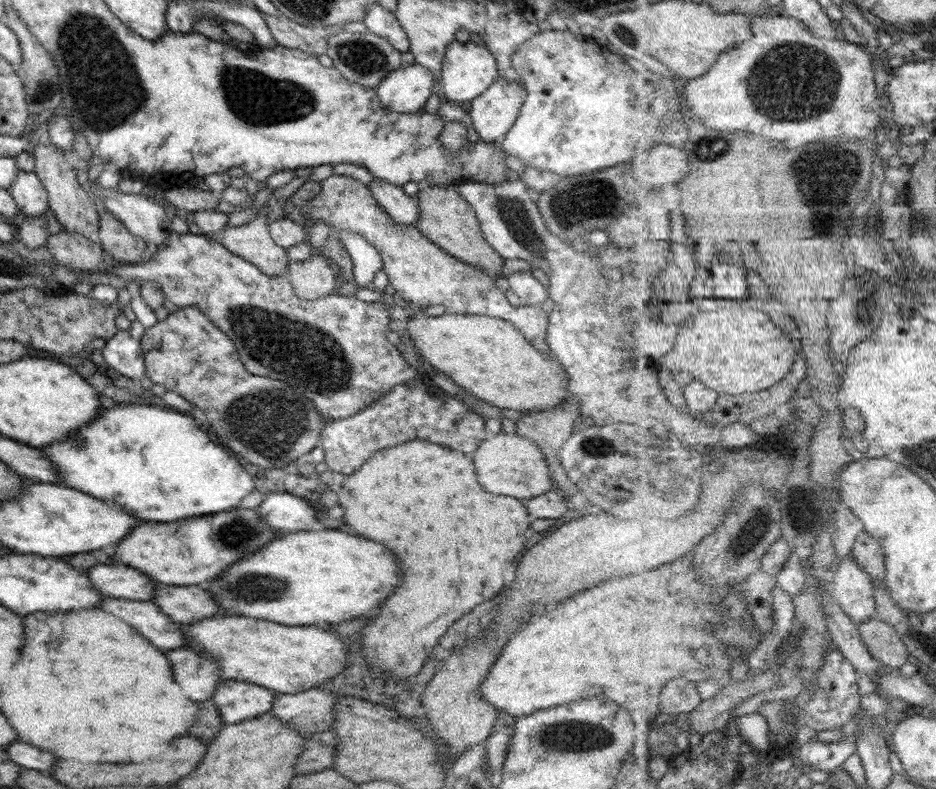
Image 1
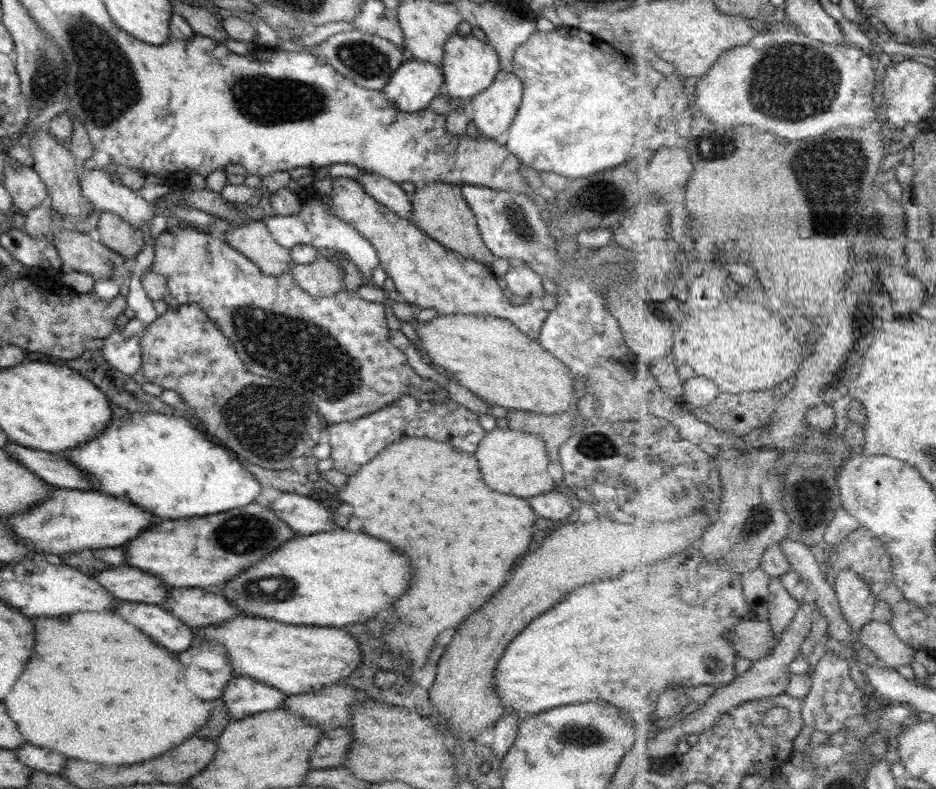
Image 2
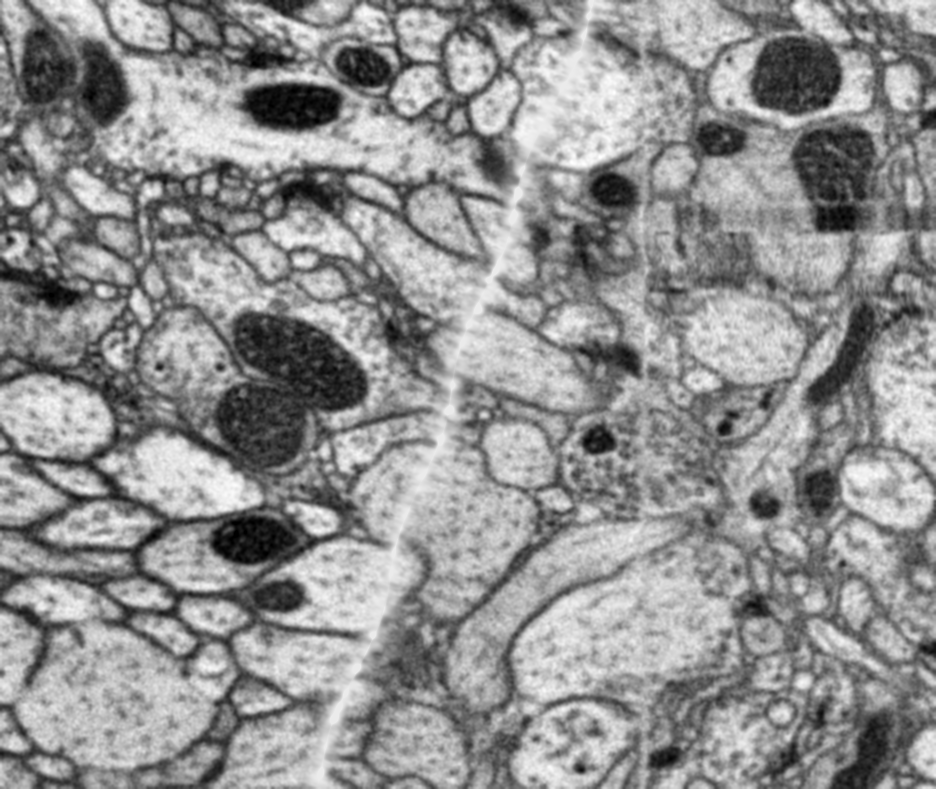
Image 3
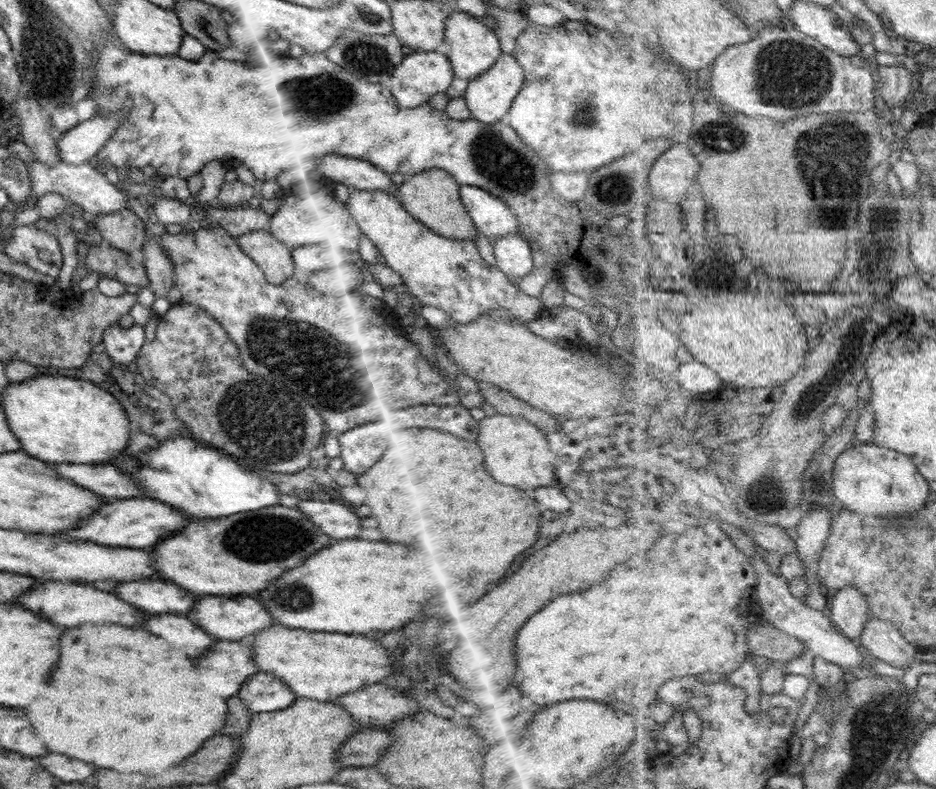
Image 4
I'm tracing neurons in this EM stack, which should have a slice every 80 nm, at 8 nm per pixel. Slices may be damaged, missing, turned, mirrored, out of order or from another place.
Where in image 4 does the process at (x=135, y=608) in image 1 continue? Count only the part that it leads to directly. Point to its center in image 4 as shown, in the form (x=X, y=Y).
(x=181, y=635)

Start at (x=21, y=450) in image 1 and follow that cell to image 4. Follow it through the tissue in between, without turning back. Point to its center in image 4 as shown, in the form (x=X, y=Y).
(x=106, y=480)

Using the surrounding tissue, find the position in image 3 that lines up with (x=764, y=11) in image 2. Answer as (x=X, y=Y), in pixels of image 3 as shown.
(x=766, y=6)

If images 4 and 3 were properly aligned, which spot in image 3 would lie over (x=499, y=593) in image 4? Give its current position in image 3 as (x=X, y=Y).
(x=503, y=593)

